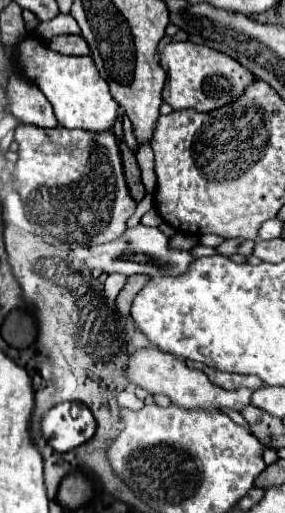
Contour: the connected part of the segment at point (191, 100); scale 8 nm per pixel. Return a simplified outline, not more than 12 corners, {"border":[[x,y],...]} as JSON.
{"border":[[193,42],[161,52],[163,100],[211,112],[255,80],[237,60]]}

